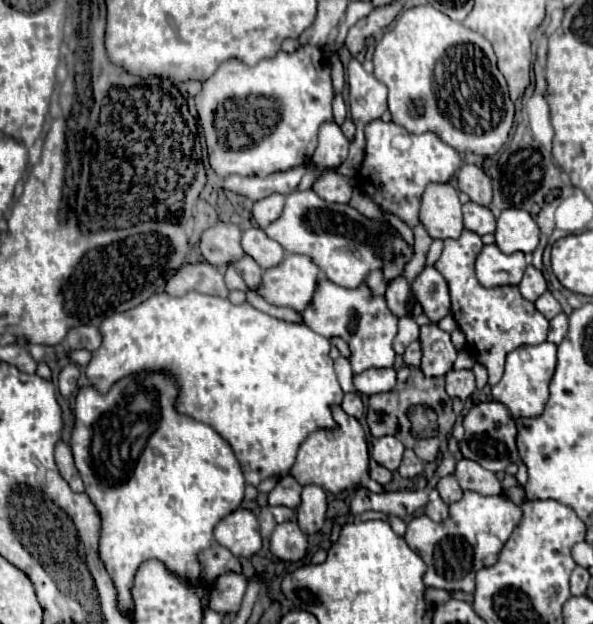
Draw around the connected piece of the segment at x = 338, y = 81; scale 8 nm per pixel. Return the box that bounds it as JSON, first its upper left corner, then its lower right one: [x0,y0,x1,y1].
[331,56,345,94]

